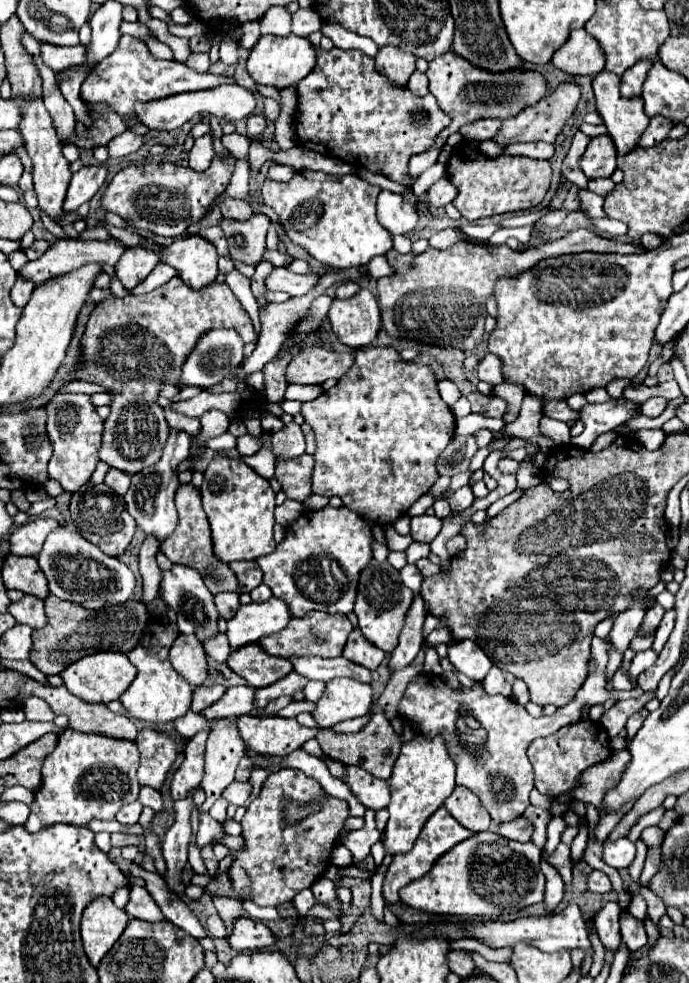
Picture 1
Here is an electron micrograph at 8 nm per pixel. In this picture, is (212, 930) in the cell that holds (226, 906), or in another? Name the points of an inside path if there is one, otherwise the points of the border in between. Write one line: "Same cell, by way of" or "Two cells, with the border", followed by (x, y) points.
Two cells, with the border (217, 914), (219, 914), (219, 917), (221, 917), (223, 923), (225, 924), (227, 930), (227, 937)

